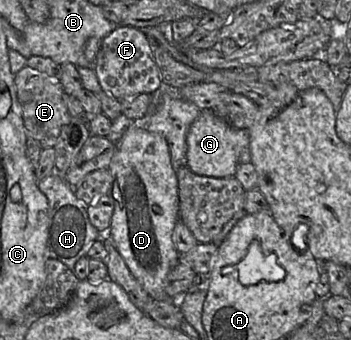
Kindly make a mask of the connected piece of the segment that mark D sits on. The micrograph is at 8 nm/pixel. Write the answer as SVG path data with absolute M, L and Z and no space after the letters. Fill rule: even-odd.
M133 122L116 144L108 171L111 174L109 195L114 199L114 211L109 233L131 274L142 285L150 298L173 301L166 293L167 277L180 262L180 254L173 242L173 231L179 220L179 196L176 169L171 162L169 145L161 135L147 131L140 123Z

